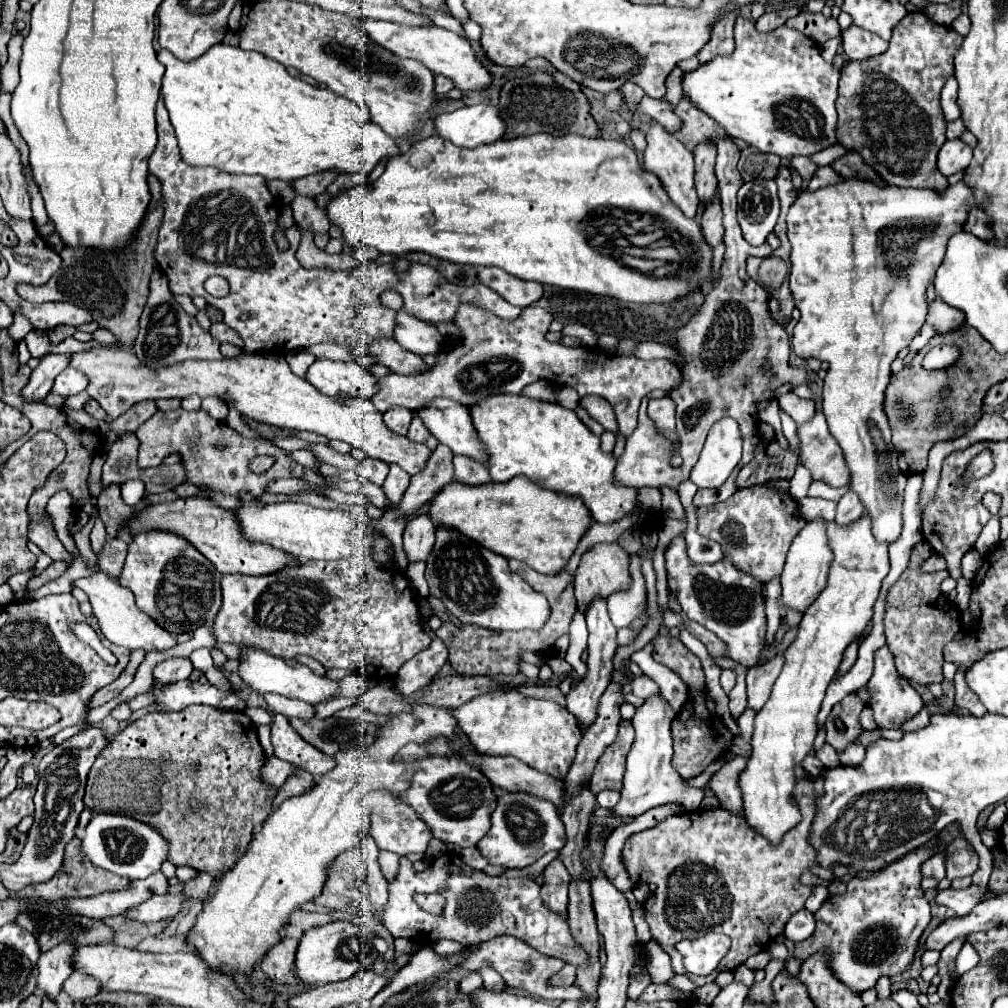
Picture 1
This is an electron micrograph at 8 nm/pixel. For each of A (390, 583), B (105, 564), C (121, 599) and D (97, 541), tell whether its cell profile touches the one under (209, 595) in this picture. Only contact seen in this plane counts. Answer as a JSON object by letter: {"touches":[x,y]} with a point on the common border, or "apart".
{"A":{"touches":[221,600]},"B":{"touches":[124,560]},"C":{"touches":[142,610]},"D":"apart"}

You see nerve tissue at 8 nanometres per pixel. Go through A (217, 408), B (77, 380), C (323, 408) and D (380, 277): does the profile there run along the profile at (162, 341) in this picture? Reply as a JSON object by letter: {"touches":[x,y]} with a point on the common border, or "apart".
{"A":"apart","B":"apart","C":{"touches":[171,365]},"D":{"touches":[167,279]}}

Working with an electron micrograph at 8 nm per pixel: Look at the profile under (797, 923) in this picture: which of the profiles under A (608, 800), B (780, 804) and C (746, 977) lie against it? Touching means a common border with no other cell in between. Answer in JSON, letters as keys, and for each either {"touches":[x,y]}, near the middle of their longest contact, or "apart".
{"A":"apart","B":"apart","C":"apart"}

